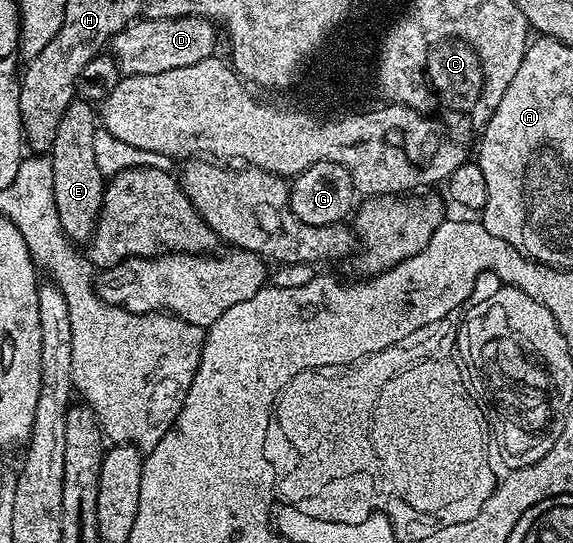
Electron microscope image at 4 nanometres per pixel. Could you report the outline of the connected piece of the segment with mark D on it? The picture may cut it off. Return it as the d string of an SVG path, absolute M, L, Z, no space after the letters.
M176 16L162 20L138 18L113 36L111 55L121 76L163 74L163 70L195 66L195 62L203 62L203 58L214 55L217 36L213 28L214 21L203 16Z

